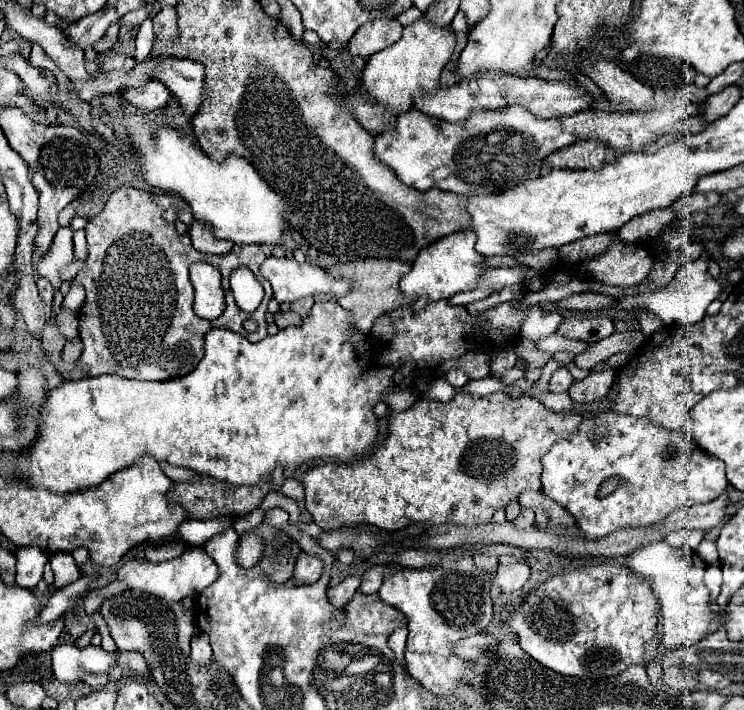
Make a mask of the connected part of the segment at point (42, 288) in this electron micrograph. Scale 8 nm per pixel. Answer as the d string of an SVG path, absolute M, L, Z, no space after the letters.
M36 278L36 284L38 284L40 298L44 300L46 308L50 308L50 306L52 306L52 296L54 296L54 288L52 288L52 284L50 284L46 278Z

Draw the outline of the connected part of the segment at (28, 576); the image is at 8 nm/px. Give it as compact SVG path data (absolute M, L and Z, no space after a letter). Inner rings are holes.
M20 548L16 552L18 568L16 568L16 584L22 588L34 588L44 574L44 566L48 562L48 554L40 548Z

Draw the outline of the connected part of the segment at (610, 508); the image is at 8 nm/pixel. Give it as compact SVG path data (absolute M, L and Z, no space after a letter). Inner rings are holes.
M608 412L606 436L594 438L594 432L594 420L586 418L572 438L560 440L542 458L542 492L572 512L572 516L578 522L578 528L588 540L600 540L628 526L652 526L676 510L716 500L728 486L724 464L702 452L680 430L664 430L660 426L654 426L646 418Z

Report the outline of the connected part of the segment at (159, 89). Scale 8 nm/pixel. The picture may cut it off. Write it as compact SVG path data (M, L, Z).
M152 80L152 84L144 84L144 88L128 88L122 96L140 110L158 110L170 100L170 90L162 82Z

